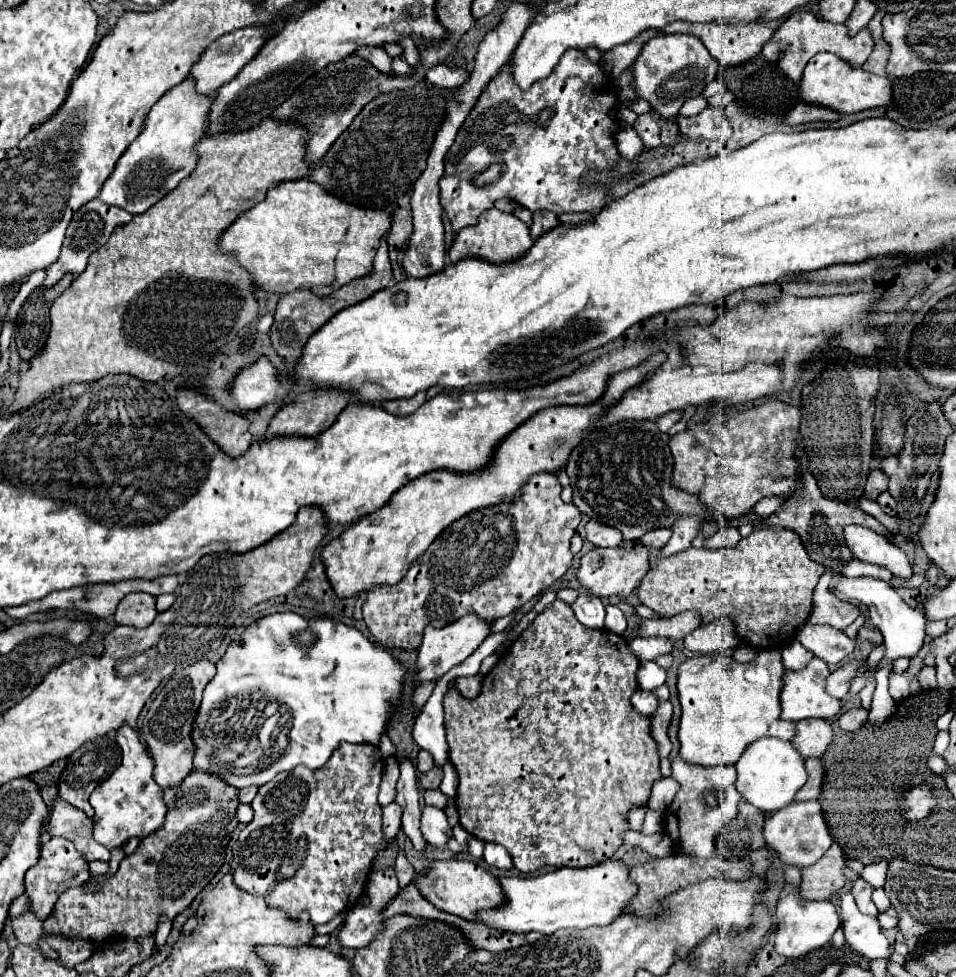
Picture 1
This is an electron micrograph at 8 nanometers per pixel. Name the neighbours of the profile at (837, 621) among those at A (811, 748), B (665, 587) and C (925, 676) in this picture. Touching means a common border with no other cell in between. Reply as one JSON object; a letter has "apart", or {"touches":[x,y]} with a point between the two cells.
{"A":"apart","B":{"touches":[812,595]},"C":"apart"}

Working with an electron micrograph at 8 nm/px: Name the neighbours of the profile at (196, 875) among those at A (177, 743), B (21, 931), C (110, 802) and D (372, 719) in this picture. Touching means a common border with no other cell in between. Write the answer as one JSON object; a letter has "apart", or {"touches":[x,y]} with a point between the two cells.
{"A":{"touches":[181,783]},"B":{"touches":[44,927]},"C":{"touches":[164,818]},"D":{"touches":[218,776]}}

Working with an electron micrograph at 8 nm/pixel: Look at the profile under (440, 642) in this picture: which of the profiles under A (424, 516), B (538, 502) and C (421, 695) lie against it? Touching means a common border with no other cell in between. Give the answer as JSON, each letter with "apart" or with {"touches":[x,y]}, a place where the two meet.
{"A":"apart","B":{"touches":[452,622]},"C":{"touches":[427,681]}}

